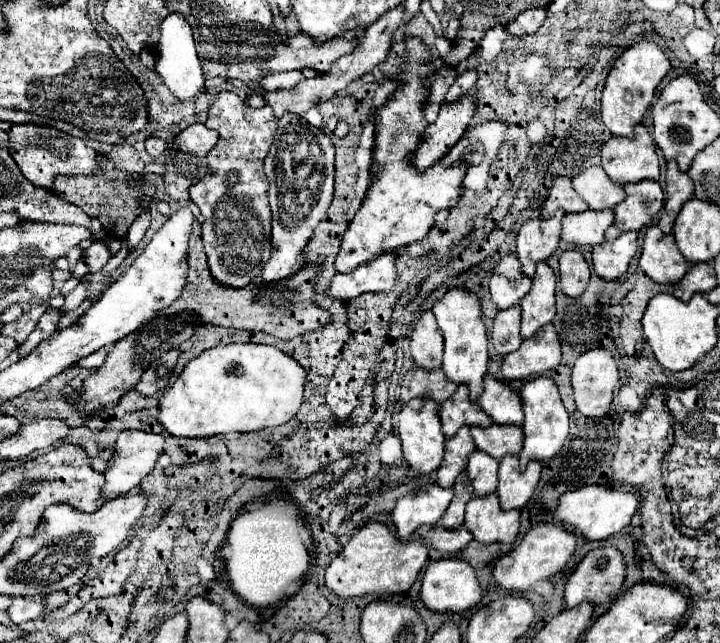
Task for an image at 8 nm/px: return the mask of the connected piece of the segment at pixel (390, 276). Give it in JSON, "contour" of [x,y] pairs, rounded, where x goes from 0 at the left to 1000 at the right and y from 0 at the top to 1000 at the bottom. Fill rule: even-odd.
{"contour":[[[533,390],[531,397],[525,397],[525,403],[494,415],[483,428],[467,425],[456,446],[456,459],[486,468],[511,453],[542,453],[547,440],[550,440],[550,393]]]}

